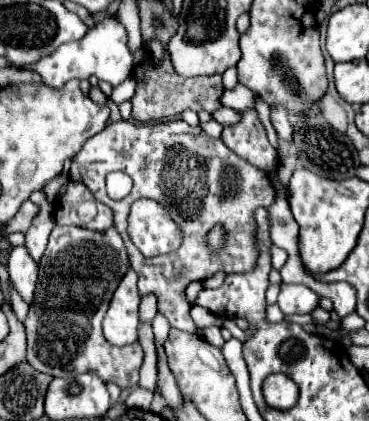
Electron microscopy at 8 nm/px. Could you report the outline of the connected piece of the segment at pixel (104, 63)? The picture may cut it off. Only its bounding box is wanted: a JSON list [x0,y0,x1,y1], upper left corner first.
[26,17,134,89]

